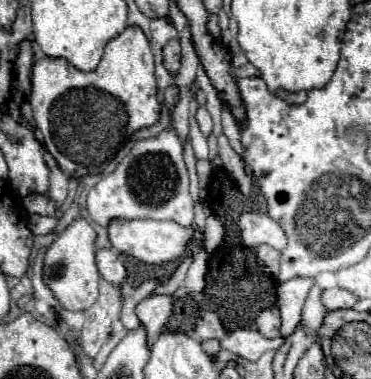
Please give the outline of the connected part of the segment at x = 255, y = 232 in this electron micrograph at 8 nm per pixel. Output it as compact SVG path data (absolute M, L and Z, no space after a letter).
M246 211L240 215L238 225L240 225L242 243L250 249L256 249L262 243L266 243L278 251L282 251L286 247L286 235L284 235L282 227L268 215Z

